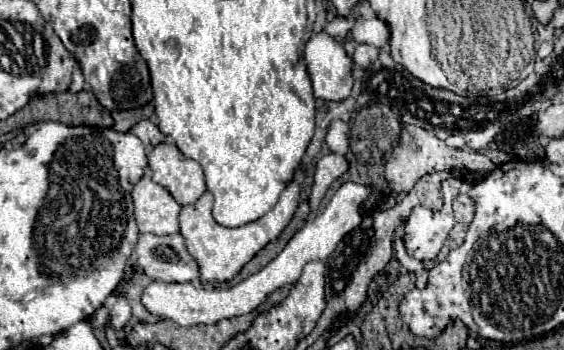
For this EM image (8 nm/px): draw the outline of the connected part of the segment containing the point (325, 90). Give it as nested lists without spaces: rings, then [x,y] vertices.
[[[325,32],[315,34],[305,46],[303,60],[315,98],[341,102],[351,94],[353,62],[335,38]]]

